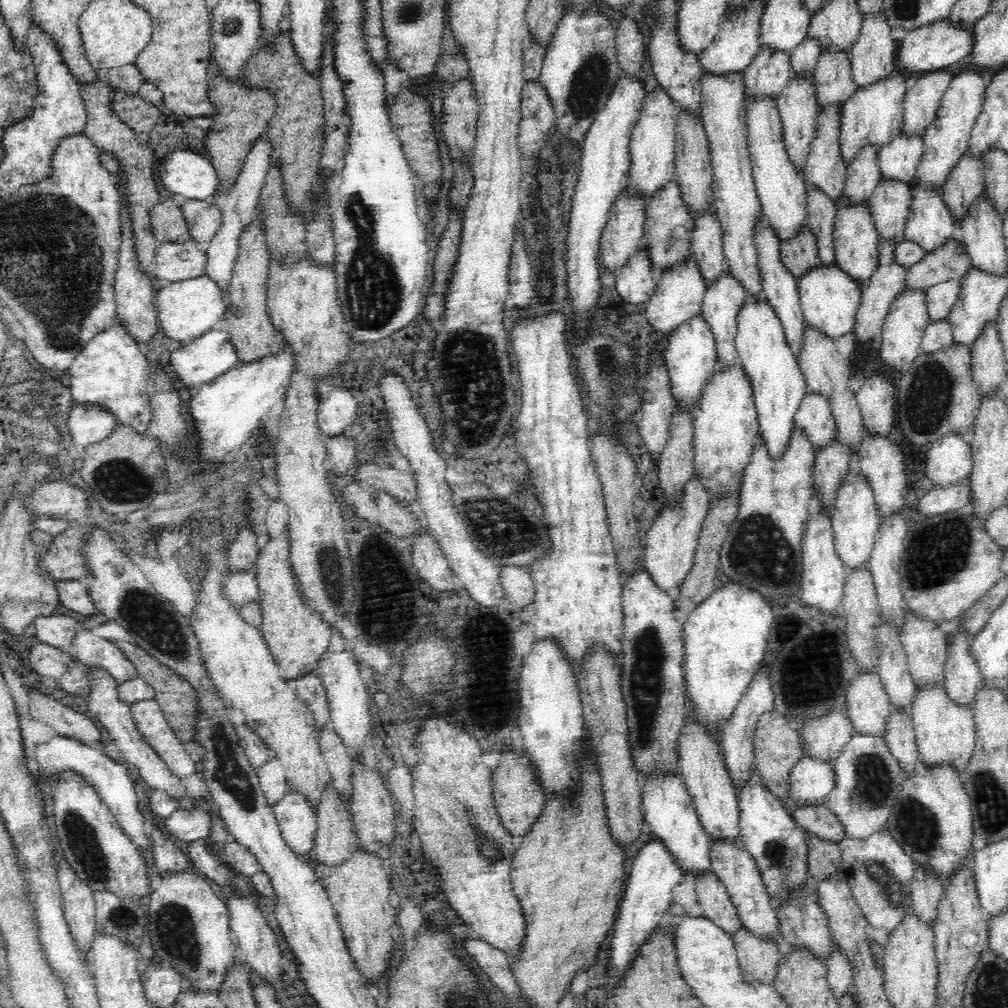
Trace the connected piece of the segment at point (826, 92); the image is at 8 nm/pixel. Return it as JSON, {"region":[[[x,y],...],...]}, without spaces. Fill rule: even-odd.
{"region":[[[824,47],[823,49],[812,72],[814,79],[816,79],[816,95],[818,95],[819,110],[830,103],[843,104],[857,87],[852,78],[852,64],[849,52],[846,50],[833,52],[830,47]]]}

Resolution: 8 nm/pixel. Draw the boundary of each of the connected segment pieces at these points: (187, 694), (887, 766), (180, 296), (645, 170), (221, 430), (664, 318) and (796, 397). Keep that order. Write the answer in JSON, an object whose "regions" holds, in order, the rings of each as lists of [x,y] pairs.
{"regions":[[[[125,641],[116,643],[120,645],[120,649],[126,653],[128,659],[138,668],[138,677],[144,677],[148,686],[154,687],[154,698],[160,703],[160,707],[164,711],[164,717],[168,719],[168,723],[174,729],[176,736],[180,737],[184,742],[194,742],[196,734],[198,734],[198,720],[202,718],[201,698],[199,698],[196,687],[192,686],[192,683],[188,679],[184,679],[180,673],[176,673],[174,669],[168,668],[162,661],[150,655],[140,645]]],[[[854,732],[842,747],[839,757],[832,761],[838,784],[830,792],[827,805],[840,817],[846,836],[864,839],[872,831],[886,828],[886,820],[896,802],[900,781],[903,779],[900,761],[891,752],[884,736]]],[[[208,273],[188,280],[170,282],[155,292],[158,307],[157,323],[160,324],[168,338],[182,344],[192,341],[195,336],[212,330],[228,310],[227,295],[229,291],[222,287]]],[[[660,84],[646,96],[629,144],[631,166],[628,170],[629,176],[625,181],[626,193],[638,191],[643,196],[652,198],[653,192],[674,179],[676,172],[675,134],[679,109],[680,105],[676,103],[676,99],[668,93],[666,87]]],[[[286,344],[275,353],[264,353],[245,363],[240,360],[237,365],[229,368],[226,372],[200,384],[189,405],[189,412],[195,420],[195,428],[199,429],[200,445],[203,446],[203,460],[214,460],[217,464],[227,462],[232,454],[252,437],[252,432],[262,424],[261,418],[268,414],[270,408],[276,402],[285,402],[290,376],[296,372],[296,362],[298,362],[296,351],[292,349],[292,345]]],[[[691,250],[690,254],[683,261],[672,263],[660,271],[657,279],[658,284],[655,291],[646,303],[645,314],[654,330],[669,334],[682,321],[700,311],[707,287],[706,281],[704,281],[704,275],[700,271],[696,255]]],[[[754,293],[747,295],[737,312],[736,320],[735,347],[746,369],[746,375],[752,379],[756,409],[761,423],[760,432],[765,435],[770,455],[780,458],[785,444],[790,440],[800,401],[808,391],[807,384],[796,355],[788,343],[782,319],[766,296],[760,297]]]]}

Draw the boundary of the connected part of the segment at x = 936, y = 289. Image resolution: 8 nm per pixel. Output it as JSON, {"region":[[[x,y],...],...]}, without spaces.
{"region":[[[956,279],[938,281],[938,284],[929,286],[925,290],[928,320],[948,317],[949,312],[958,300],[960,289],[961,281]]]}

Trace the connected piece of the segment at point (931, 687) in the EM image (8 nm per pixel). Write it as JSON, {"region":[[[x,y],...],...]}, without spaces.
{"region":[[[926,682],[913,692],[910,715],[915,724],[918,758],[922,763],[933,765],[946,761],[962,774],[975,745],[973,712],[968,703],[956,703],[941,682]]]}

